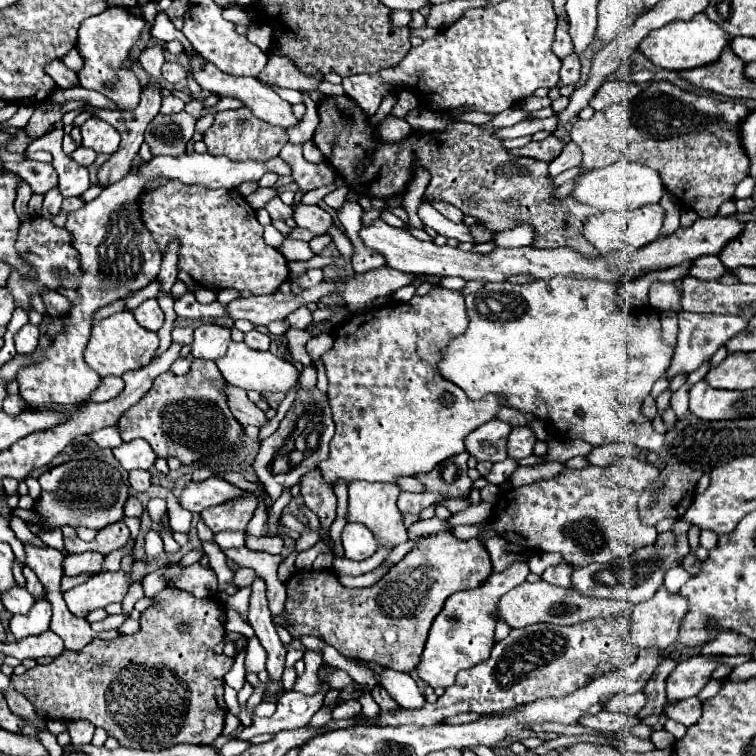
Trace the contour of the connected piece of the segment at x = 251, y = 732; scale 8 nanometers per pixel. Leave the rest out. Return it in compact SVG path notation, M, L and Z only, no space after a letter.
M322 679L322 691L308 697L298 691L286 691L276 707L276 713L270 719L254 717L254 723L250 727L244 727L234 739L250 739L260 733L278 733L286 729L298 729L308 725L312 715L322 707L322 697L330 687Z

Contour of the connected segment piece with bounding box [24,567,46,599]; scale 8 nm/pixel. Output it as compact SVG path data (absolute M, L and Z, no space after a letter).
M30 567L24 569L24 577L26 577L26 589L34 595L34 599L46 599L44 597L44 587L42 587L42 583L38 581L38 577L34 575L34 571Z

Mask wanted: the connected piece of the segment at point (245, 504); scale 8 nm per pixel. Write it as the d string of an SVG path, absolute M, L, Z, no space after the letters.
M252 493L246 499L234 499L216 507L208 507L206 511L200 513L200 517L210 527L212 533L220 533L224 529L246 531L246 525L252 519L256 507L258 507L258 499Z

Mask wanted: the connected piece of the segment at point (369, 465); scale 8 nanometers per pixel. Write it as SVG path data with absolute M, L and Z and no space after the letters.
M434 287L424 297L412 297L408 303L354 313L346 323L336 327L334 345L322 355L328 375L328 399L336 423L330 455L318 465L324 481L332 485L342 477L346 483L356 479L394 483L400 475L412 477L416 473L428 473L440 461L466 451L464 439L468 433L496 419L502 409L496 395L484 395L484 399L472 401L460 387L440 375L438 361L442 359L442 351L448 347L450 339L460 337L466 329L468 315L462 295L442 287Z

